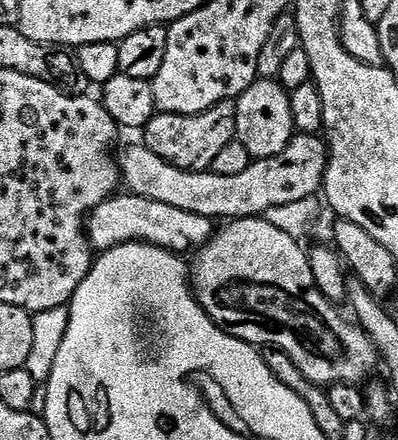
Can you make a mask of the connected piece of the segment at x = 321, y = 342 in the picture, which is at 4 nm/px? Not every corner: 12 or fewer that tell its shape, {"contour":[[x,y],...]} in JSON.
{"contour":[[233,219],[190,263],[216,327],[312,383],[378,367],[301,240]]}

